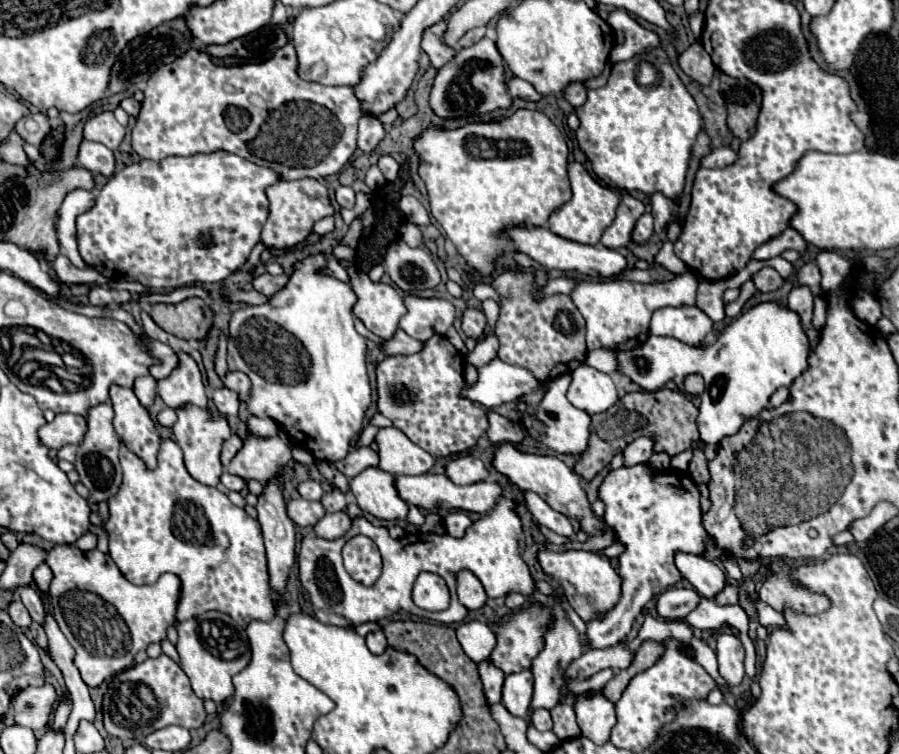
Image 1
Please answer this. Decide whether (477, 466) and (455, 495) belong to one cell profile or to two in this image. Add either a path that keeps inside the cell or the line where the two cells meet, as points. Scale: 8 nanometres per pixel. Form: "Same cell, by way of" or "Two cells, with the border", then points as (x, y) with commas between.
Two cells, with the border (442, 471), (451, 482), (458, 485), (473, 484), (473, 482), (488, 479)

